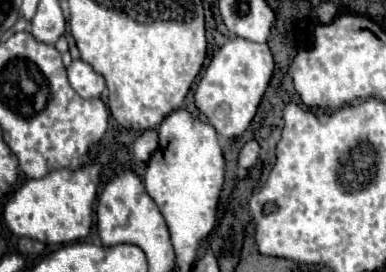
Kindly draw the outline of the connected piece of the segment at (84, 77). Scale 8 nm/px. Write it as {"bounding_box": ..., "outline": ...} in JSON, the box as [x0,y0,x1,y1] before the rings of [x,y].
{"bounding_box":[68,60,106,98],"outline":[[[74,60],[70,64],[70,68],[68,68],[68,80],[70,80],[70,86],[82,98],[100,96],[106,90],[104,78],[98,72],[94,72],[94,68],[90,64],[86,64],[84,60]]]}

